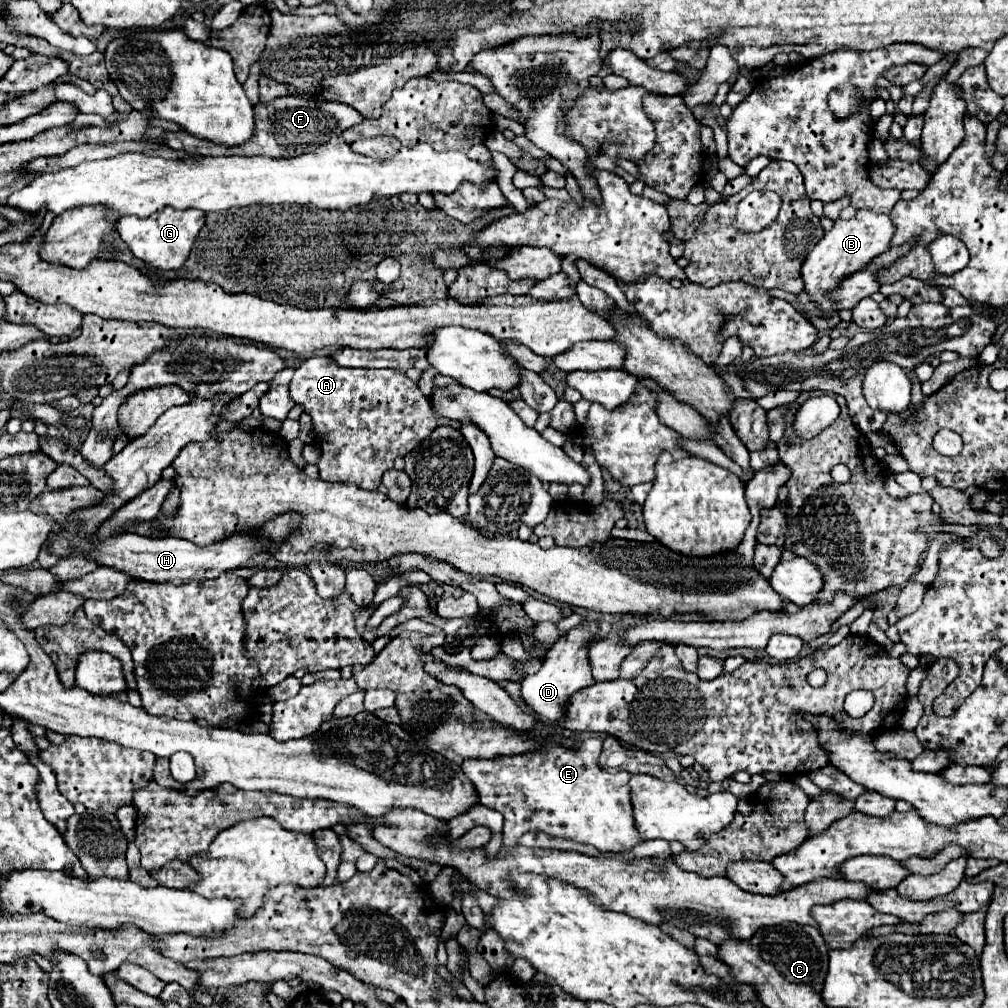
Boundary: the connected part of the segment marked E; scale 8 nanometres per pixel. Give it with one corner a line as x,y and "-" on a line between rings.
587,738
571,748
561,744
547,744
545,748
531,750
519,756
499,756
491,760
465,760
461,766
467,778
479,792
481,804
499,810
505,816
503,824
503,852
519,846
519,838
525,832
545,832
551,838
573,840
579,844
595,846
599,852
627,852
639,842
643,842
635,820
631,804
631,772
607,772
597,760
601,754
601,738

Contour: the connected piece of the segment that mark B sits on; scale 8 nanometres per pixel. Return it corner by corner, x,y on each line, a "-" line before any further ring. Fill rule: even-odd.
861,208
857,210
853,220
835,220
833,228
819,240
813,252
809,252
801,268
801,276
805,280
805,292
809,292
813,302
817,302
817,306
825,312
825,318
835,314
831,310
831,300
825,298
825,292
833,290
851,272
865,268
865,264
869,264
869,260
873,260
881,252
887,252
893,234
895,234
895,224
891,220
891,214
879,214
869,208

